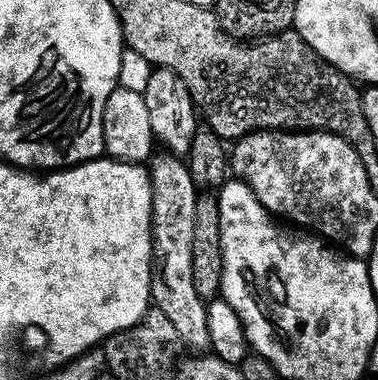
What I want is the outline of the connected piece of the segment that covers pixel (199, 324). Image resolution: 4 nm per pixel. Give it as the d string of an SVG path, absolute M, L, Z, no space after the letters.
M168 152L154 153L147 163L149 179L151 180L151 196L153 197L153 279L149 282L149 296L152 305L162 310L175 324L175 332L179 332L182 343L189 346L190 351L205 352L209 350L207 336L207 302L196 294L194 286L193 245L199 241L197 234L197 196L199 189L192 182L188 165L178 155Z

